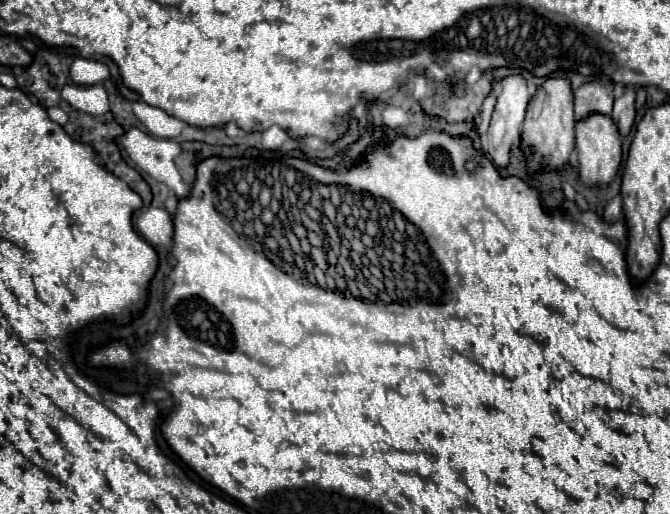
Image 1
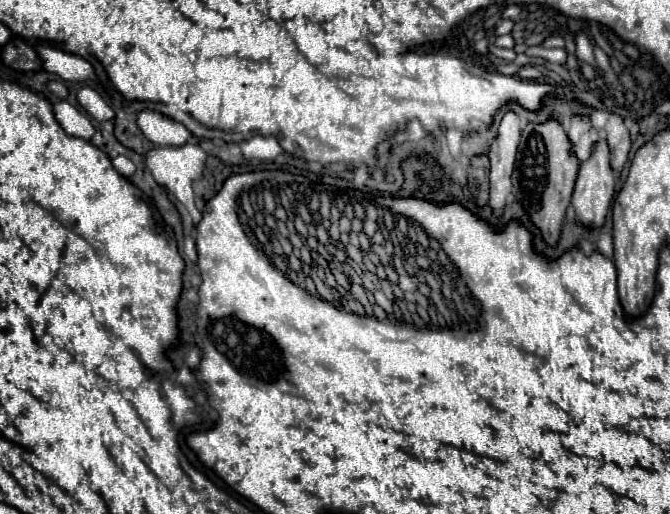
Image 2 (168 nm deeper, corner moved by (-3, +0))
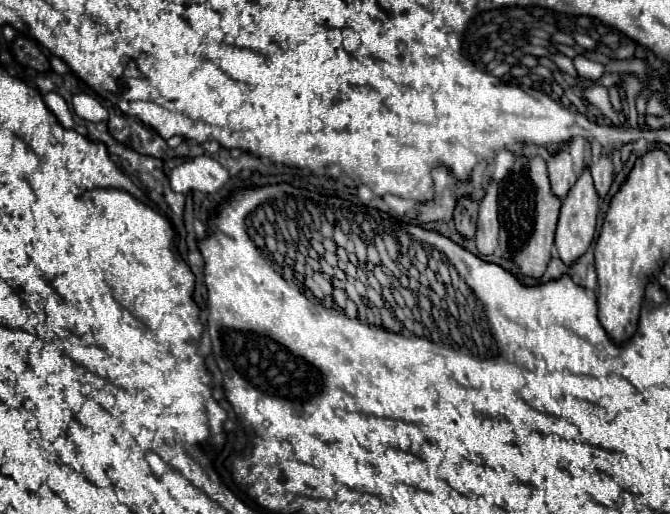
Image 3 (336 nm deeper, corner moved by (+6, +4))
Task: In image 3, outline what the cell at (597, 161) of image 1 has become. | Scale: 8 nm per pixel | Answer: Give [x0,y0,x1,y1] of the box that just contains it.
[555,167,599,265]

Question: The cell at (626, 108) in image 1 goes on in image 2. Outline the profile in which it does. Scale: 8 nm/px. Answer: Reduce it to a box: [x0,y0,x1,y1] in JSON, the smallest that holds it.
[606,115,630,173]

